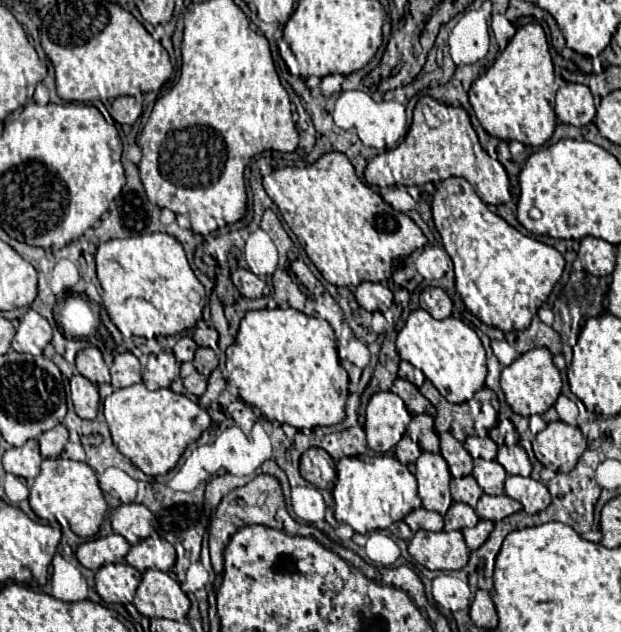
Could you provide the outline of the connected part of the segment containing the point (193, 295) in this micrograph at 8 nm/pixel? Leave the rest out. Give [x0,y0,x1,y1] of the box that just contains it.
[96,232,206,336]

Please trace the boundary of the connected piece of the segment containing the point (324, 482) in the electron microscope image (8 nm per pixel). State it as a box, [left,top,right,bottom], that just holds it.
[300,448,336,490]

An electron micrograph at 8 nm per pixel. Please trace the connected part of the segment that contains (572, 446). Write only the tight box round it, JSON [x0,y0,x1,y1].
[532,420,586,472]

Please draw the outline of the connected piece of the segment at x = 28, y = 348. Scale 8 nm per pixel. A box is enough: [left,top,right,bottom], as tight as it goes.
[12,308,52,356]

